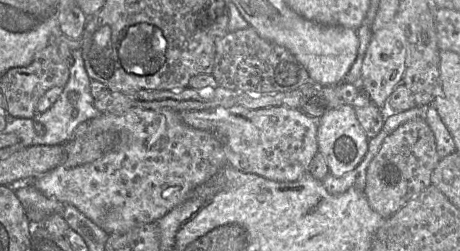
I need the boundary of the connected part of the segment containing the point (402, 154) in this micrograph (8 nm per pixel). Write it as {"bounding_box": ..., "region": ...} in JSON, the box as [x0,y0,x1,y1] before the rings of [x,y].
{"bounding_box":[364,118,439,219],"region":[[[424,118],[401,124],[384,138],[367,169],[364,193],[370,207],[384,219],[392,216],[431,185],[431,175],[439,160],[434,134]]]}

